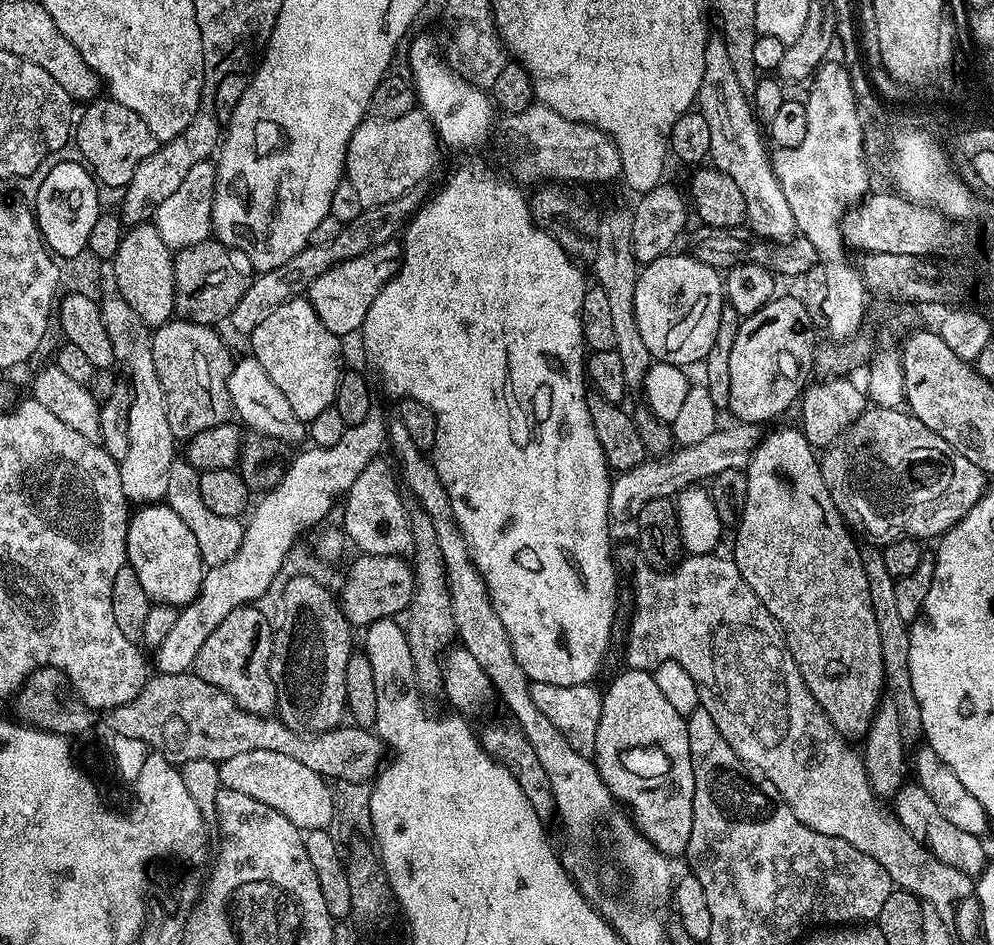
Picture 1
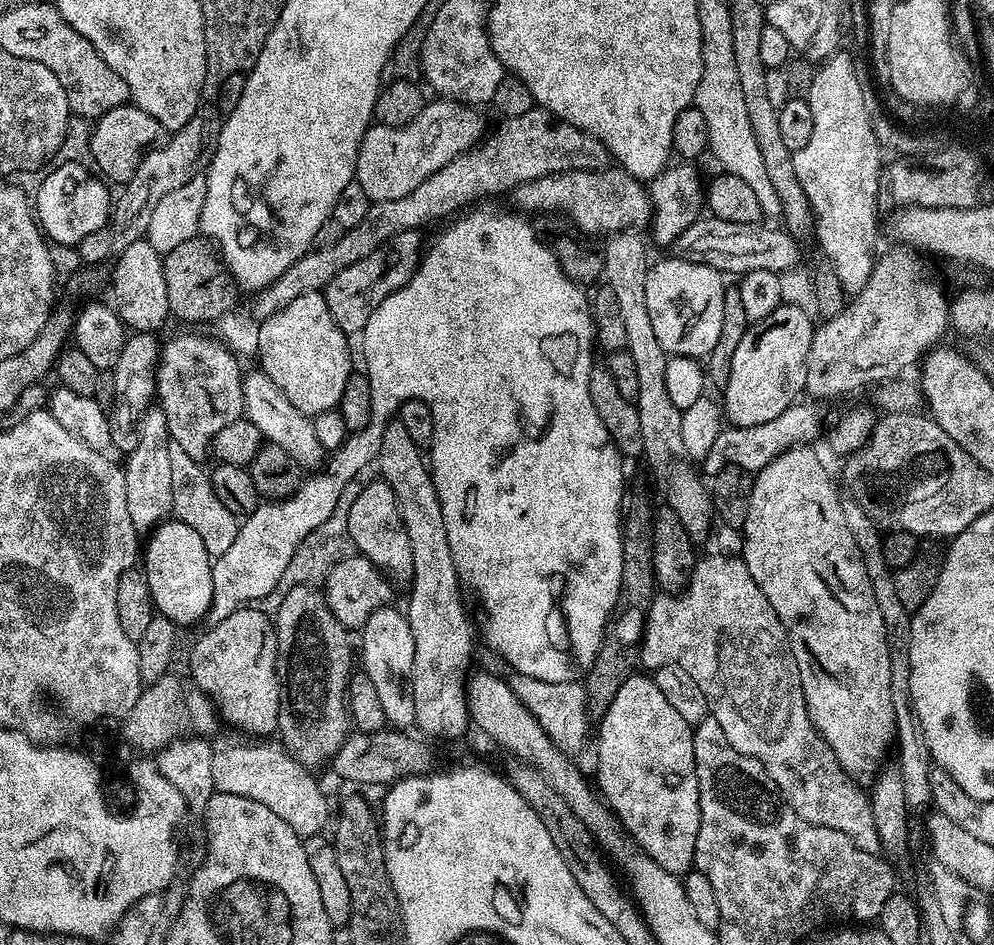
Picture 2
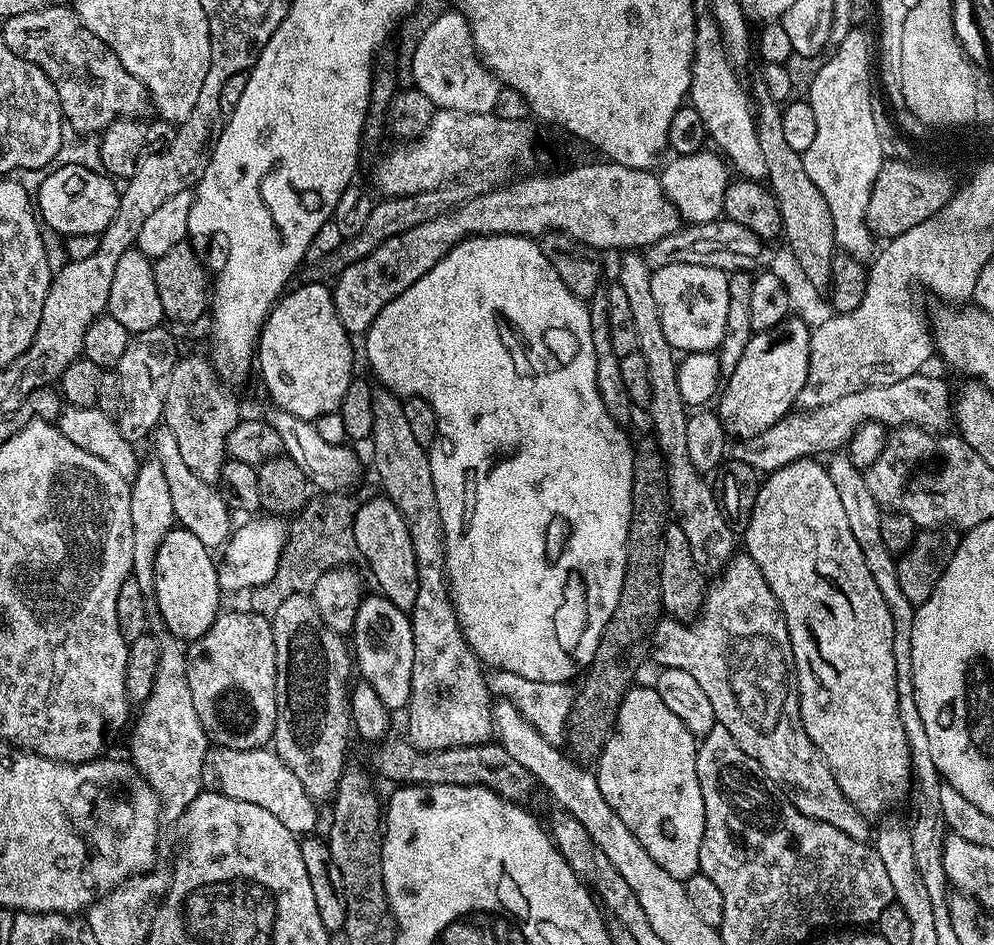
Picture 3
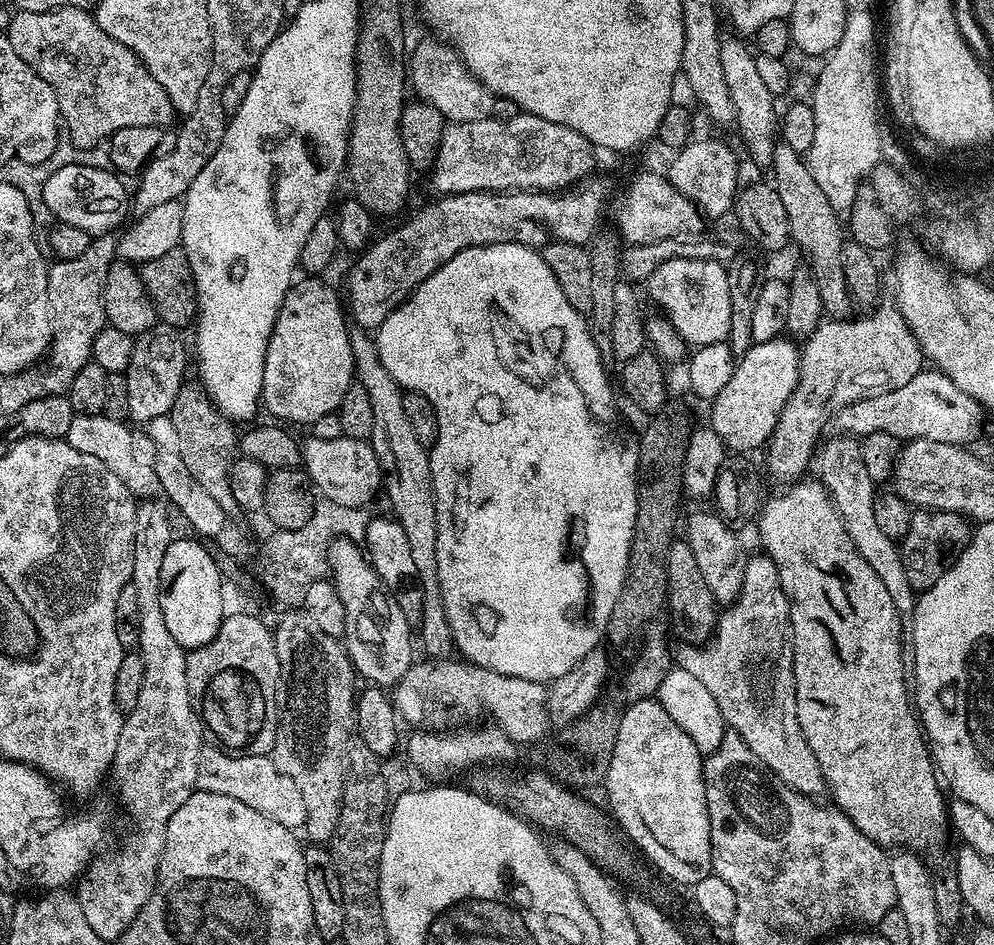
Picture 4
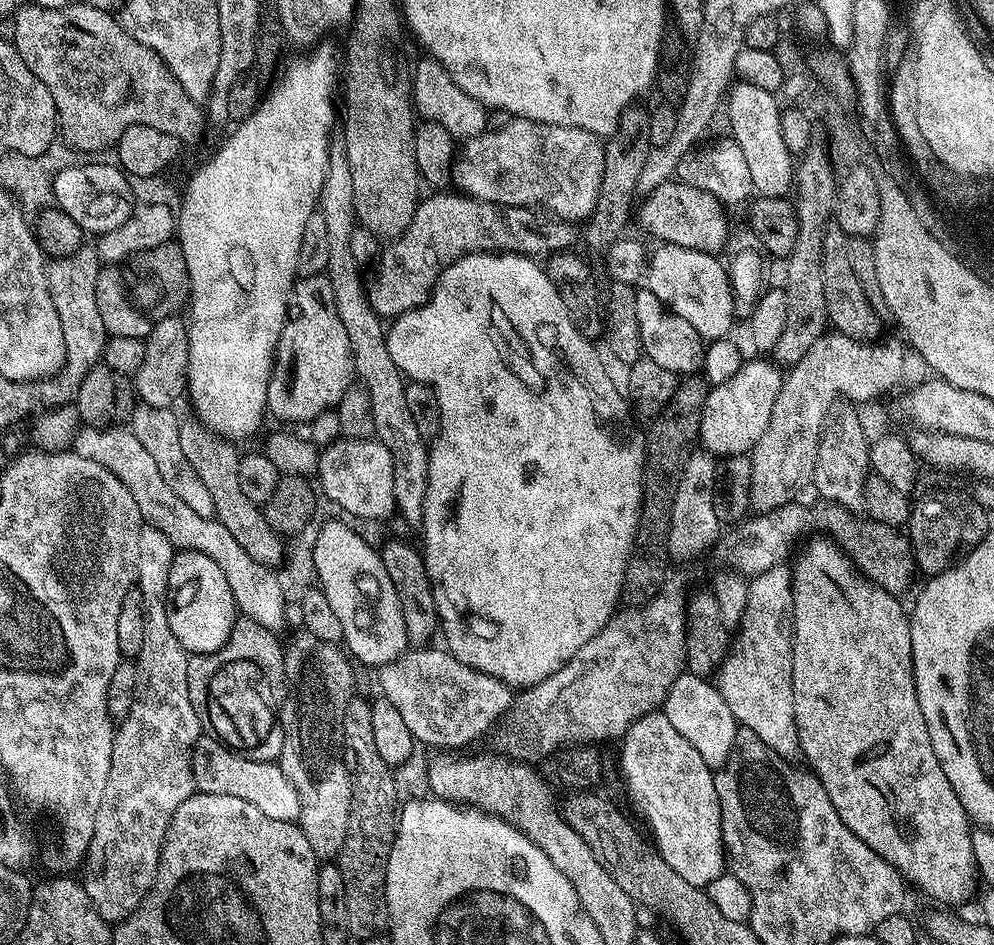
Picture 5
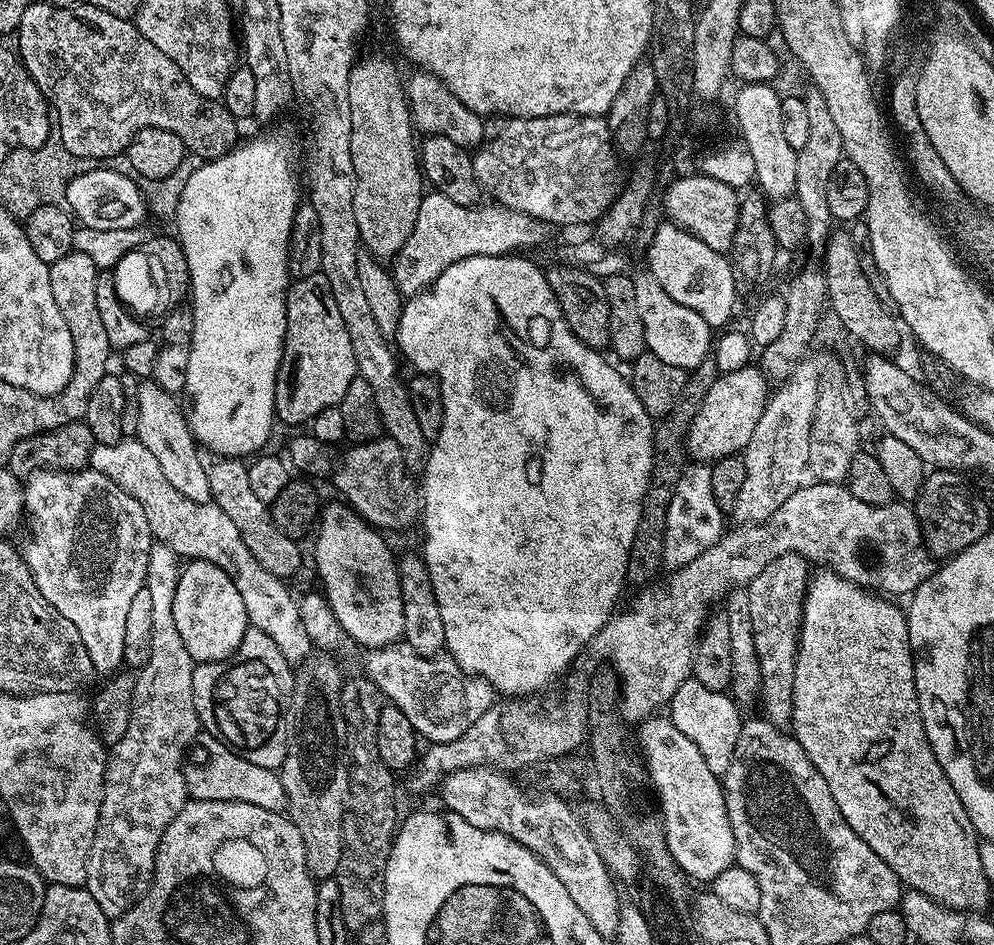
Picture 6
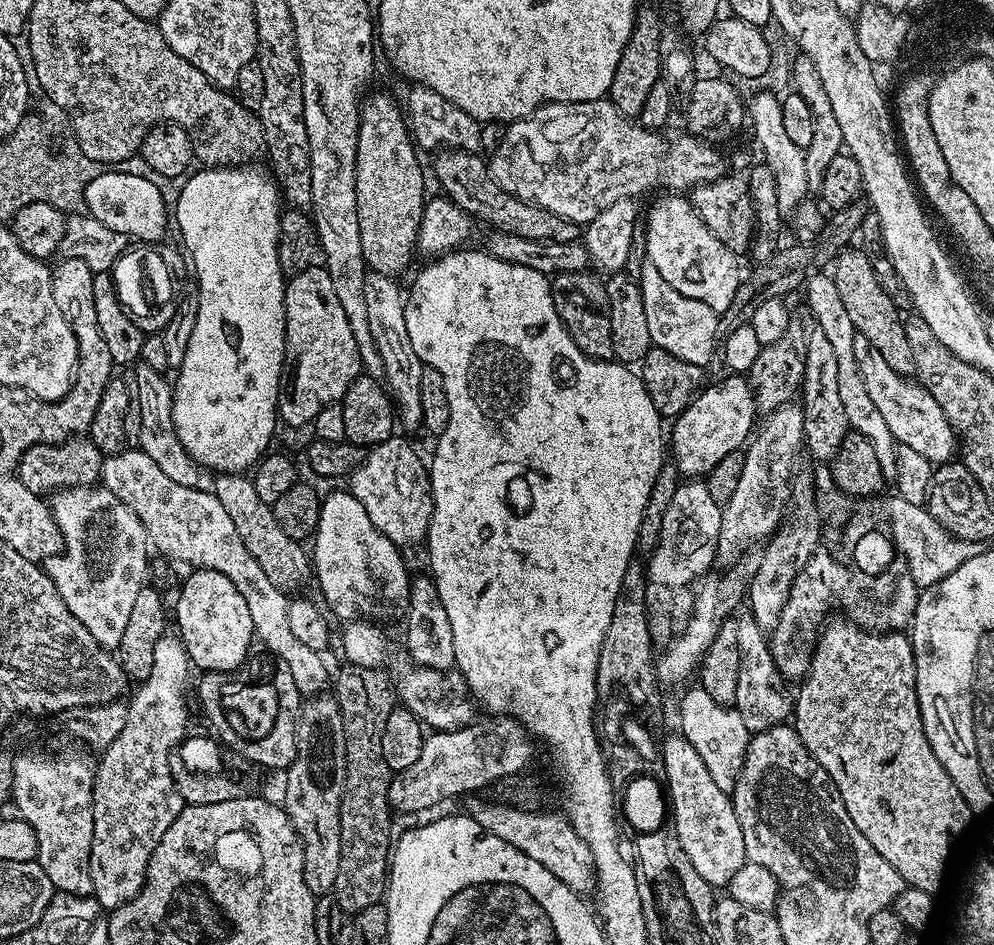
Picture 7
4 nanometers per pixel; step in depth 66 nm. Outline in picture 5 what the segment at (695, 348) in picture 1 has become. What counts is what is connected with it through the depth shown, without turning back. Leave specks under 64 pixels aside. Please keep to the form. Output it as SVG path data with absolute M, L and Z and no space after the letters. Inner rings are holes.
M664 242L647 261L647 289L671 308L677 316L686 318L694 330L708 342L723 340L732 328L733 296L728 282L728 270L711 252L700 252L684 244Z

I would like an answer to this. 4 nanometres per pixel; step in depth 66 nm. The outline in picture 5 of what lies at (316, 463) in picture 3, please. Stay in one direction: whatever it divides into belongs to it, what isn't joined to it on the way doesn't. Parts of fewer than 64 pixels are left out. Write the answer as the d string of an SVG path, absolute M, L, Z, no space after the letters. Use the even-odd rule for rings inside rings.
M343 437L325 445L320 451L317 477L320 490L346 513L362 520L382 520L395 513L391 490L392 452L375 438L367 440Z

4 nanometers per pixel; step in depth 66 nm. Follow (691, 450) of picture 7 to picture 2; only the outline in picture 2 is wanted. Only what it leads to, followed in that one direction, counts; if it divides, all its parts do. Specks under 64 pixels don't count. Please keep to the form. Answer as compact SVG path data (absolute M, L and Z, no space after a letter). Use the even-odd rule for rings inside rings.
M781 303L766 318L749 323L738 346L735 347L734 358L731 359L730 374L726 386L722 390L722 412L727 423L733 428L746 426L762 426L762 422L770 422L770 418L778 418L782 410L797 403L798 394L805 391L807 382L807 354L810 351L813 317L798 306Z

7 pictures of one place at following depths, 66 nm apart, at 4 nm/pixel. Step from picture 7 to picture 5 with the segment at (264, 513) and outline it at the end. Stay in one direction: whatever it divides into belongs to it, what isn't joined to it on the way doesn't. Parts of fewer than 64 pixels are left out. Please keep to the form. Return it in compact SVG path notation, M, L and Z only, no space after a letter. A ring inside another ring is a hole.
M195 418L180 420L180 437L182 438L182 452L186 454L190 466L194 466L194 472L198 474L198 478L202 478L202 486L206 486L206 491L210 493L210 498L214 502L215 519L224 523L230 530L230 534L234 534L234 538L238 538L238 546L242 546L246 550L246 554L250 554L250 558L254 558L254 562L265 564L267 568L273 570L279 569L279 564L285 563L286 560L286 544L280 533L275 532L266 522L261 505L255 504L244 492L244 483L240 481L241 453L235 452L232 449L235 447L229 441L222 440L219 436L209 432Z

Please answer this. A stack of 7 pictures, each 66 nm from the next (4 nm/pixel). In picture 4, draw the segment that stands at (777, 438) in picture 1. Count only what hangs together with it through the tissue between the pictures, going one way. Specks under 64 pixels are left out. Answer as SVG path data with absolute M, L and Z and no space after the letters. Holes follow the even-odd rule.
M800 478L789 483L781 492L776 492L772 497L763 501L758 512L760 520L760 544L766 555L776 564L778 578L782 590L786 594L789 606L790 643L792 645L792 670L794 682L796 683L796 721L814 754L818 760L818 766L824 775L824 787L827 795L832 795L831 803L839 811L848 817L848 821L855 826L866 838L870 838L875 844L889 846L903 846L917 854L924 854L931 844L936 844L944 836L944 831L949 831L950 821L948 818L948 804L944 800L945 789L938 779L936 765L932 763L932 754L922 735L922 725L914 711L913 701L910 699L910 684L904 681L906 676L906 644L900 641L900 621L902 615L895 608L890 593L886 590L882 580L876 576L870 568L869 562L858 554L854 543L846 534L843 520L836 512L836 507L828 495L827 489L823 487L816 478L806 480Z

